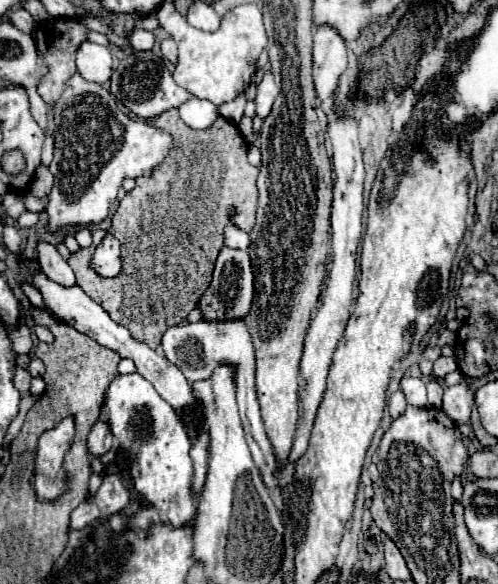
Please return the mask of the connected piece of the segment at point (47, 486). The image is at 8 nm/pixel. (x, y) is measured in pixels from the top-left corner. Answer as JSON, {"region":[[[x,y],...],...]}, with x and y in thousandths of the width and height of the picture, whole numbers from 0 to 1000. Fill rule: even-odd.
{"region":[[[127,717],[110,735],[90,738],[74,765],[74,803],[66,817],[66,834],[78,854],[106,858],[131,837],[131,807],[127,783],[147,755],[147,717]]]}

